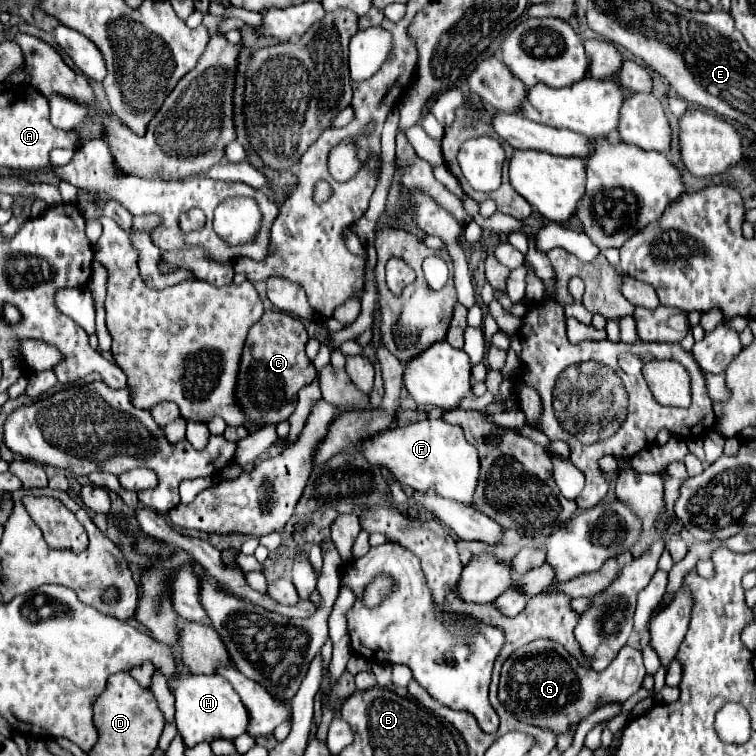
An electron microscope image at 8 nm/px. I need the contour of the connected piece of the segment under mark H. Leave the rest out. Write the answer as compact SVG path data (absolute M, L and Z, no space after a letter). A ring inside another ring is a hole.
M179 675L179 681L171 681L171 691L177 699L175 723L187 747L203 741L211 743L215 739L235 739L247 733L249 711L229 685L229 681L225 681L221 675Z

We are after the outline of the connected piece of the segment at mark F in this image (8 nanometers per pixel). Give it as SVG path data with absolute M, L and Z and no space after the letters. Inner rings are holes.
M423 419L407 427L385 429L371 441L363 443L363 455L369 463L385 467L401 485L419 493L433 489L437 495L463 505L473 505L475 487L479 483L477 449L463 437L459 425L443 423L441 419Z

